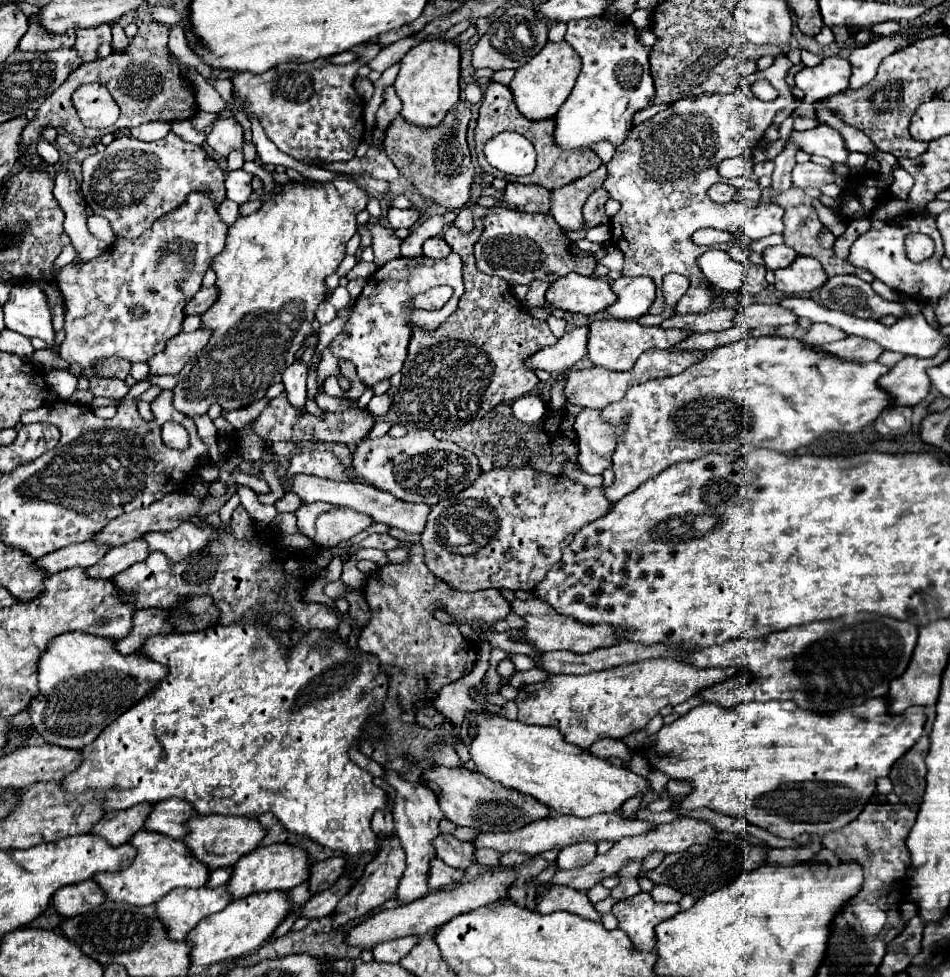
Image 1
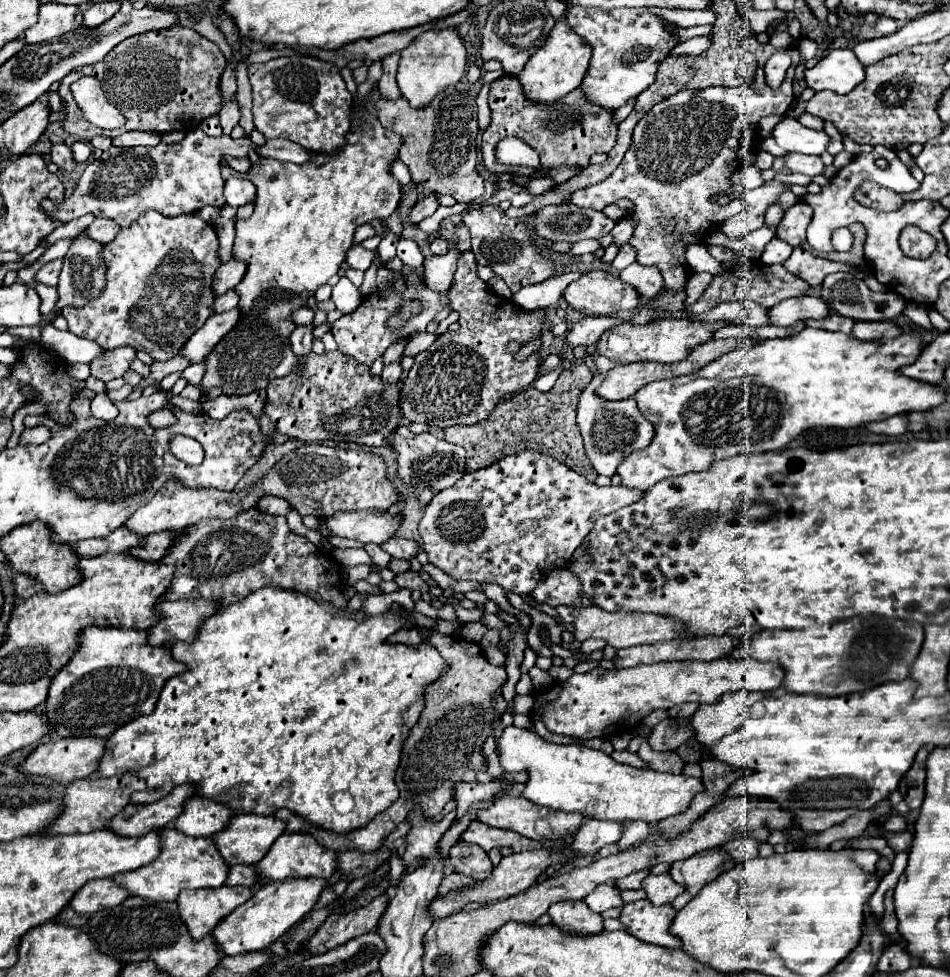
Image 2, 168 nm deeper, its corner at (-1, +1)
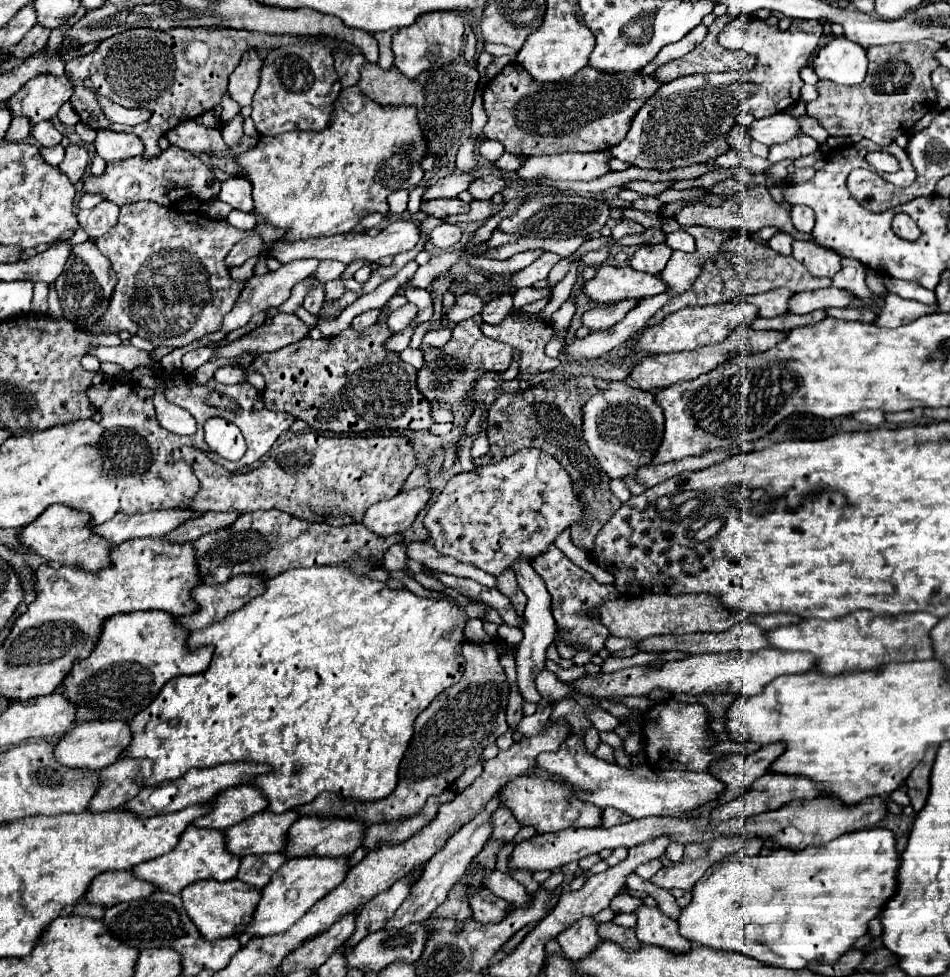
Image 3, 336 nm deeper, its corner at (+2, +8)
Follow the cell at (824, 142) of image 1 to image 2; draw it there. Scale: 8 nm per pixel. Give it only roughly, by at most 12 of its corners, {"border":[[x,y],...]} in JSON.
{"border":[[784,117],[772,131],[788,153],[822,155],[828,135]]}

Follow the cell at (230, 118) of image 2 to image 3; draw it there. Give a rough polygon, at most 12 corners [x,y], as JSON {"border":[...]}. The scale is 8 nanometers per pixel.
{"border":[[247,52],[229,76],[227,94],[249,106],[259,84],[263,60]]}

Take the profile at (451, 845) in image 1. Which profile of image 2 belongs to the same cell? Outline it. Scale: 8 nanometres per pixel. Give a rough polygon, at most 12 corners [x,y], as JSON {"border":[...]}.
{"border":[[460,841],[450,849],[454,871],[482,881],[492,861],[482,847]]}

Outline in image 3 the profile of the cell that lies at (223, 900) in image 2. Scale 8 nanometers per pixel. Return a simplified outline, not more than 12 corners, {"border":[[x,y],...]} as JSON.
{"border":[[237,878],[185,886],[205,940],[233,936],[261,894]]}

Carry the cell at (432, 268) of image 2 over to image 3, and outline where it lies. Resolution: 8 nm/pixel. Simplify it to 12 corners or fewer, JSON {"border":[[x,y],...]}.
{"border":[[413,320],[411,326],[397,332],[387,340],[387,350],[401,354],[417,328]]}

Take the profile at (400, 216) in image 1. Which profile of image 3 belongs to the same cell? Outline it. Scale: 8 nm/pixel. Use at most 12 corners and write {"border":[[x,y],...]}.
{"border":[[471,174],[439,178],[423,194],[423,202],[455,198],[467,190]]}

